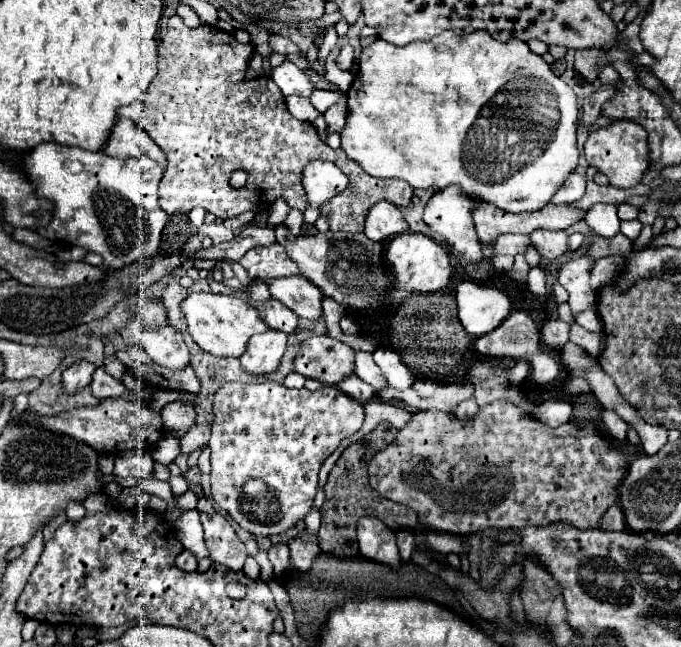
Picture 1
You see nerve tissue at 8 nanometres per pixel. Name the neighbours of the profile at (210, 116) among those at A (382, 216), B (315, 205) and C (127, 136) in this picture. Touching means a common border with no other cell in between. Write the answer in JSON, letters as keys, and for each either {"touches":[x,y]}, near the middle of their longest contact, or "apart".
{"A":{"touches":[372,205]},"B":{"touches":[323,160]},"C":{"touches":[151,138]}}

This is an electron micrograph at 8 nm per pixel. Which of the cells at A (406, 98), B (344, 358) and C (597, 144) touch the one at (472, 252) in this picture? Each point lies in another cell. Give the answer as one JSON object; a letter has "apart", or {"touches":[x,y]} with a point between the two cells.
{"A":{"touches":[460,189]},"B":"apart","C":"apart"}

